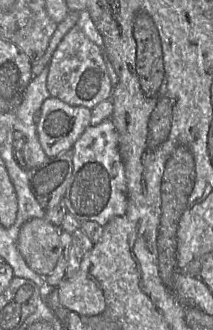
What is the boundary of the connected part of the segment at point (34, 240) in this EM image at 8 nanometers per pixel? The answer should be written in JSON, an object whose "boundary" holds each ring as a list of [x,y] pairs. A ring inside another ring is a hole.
{"boundary":[[[43,217],[29,219],[19,230],[17,248],[29,268],[40,276],[50,274],[61,256],[60,229]]]}

